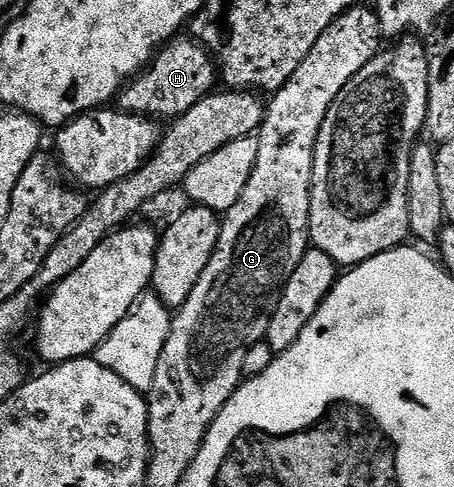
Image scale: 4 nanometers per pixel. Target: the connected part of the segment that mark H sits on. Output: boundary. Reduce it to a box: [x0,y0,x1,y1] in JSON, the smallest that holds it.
[117,38,217,121]

